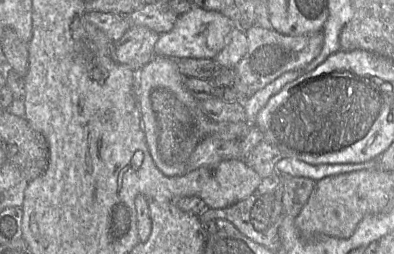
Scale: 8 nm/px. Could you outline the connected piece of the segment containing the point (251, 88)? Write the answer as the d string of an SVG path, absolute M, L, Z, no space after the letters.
M253 25L245 30L248 47L245 55L234 67L237 77L236 100L243 102L283 73L300 69L310 63L320 53L323 44L323 31L303 34L284 35L274 29Z

